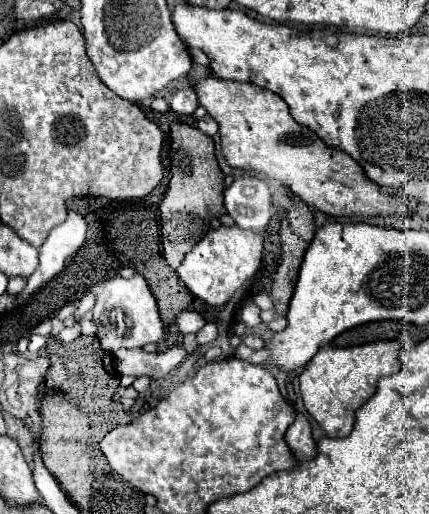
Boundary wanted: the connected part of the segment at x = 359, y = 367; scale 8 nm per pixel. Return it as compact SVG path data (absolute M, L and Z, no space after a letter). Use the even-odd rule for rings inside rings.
M380 340L352 348L320 348L300 374L304 406L330 438L346 438L352 432L356 410L374 396L378 380L384 376L392 376L398 370L398 340Z

